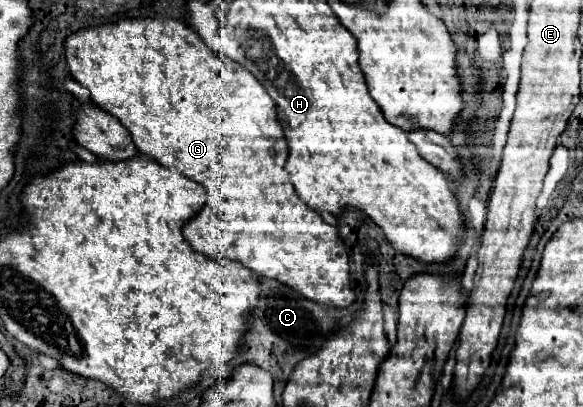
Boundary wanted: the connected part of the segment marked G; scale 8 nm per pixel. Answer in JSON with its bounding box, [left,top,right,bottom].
[66,18,354,306]

